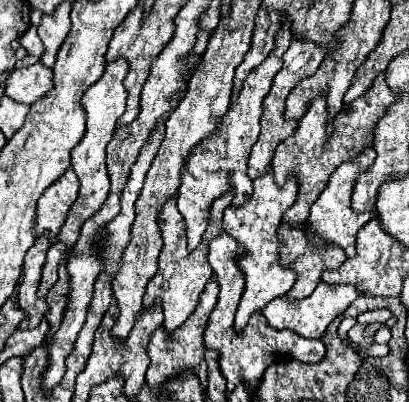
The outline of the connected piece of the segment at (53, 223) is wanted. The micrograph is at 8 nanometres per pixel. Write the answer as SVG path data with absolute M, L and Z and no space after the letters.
M68 168L60 180L56 180L38 200L38 216L36 216L36 236L48 236L50 242L56 240L70 206L78 198L78 178L72 168Z

